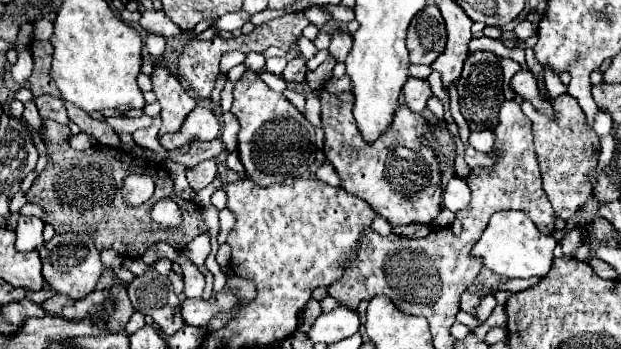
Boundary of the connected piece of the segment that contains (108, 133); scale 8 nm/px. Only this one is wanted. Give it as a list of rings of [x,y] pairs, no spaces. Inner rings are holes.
[[[65,102],[65,107],[69,119],[76,123],[84,133],[92,135],[100,145],[106,145],[106,147],[118,147],[120,145],[120,137],[116,135],[116,131],[110,125],[92,119],[88,113],[84,113],[75,105]]]

